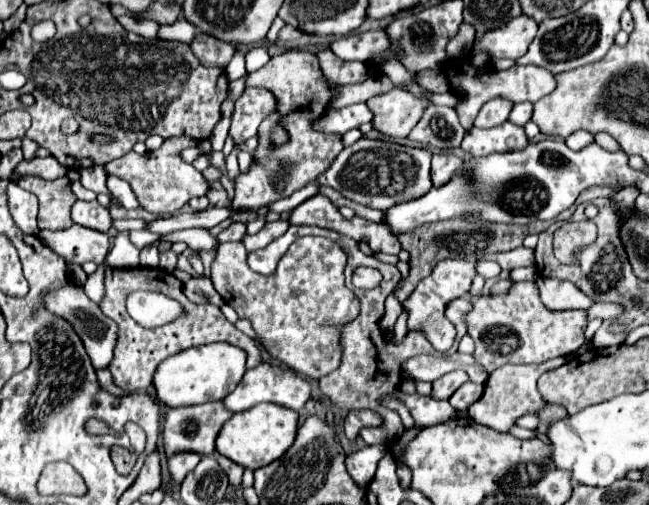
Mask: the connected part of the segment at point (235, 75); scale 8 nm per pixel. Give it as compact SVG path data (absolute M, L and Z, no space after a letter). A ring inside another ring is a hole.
M237 52L237 54L233 56L233 60L231 60L229 66L225 68L225 72L227 72L227 78L229 78L229 80L239 80L239 78L243 78L243 76L247 74L247 70L245 70L245 60L243 60L243 54L241 54L241 52Z

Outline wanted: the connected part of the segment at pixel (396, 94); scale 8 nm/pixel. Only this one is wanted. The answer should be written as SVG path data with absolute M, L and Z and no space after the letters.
M393 88L387 94L369 98L367 106L373 112L371 124L375 130L391 138L407 138L425 108L431 106L431 100L427 96L415 96Z

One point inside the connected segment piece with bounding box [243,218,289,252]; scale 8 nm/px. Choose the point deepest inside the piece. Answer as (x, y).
(273, 228)

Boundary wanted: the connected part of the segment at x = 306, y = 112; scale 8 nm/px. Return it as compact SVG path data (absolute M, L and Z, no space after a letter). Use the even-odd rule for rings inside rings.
M289 50L279 56L273 56L263 68L245 76L245 86L267 88L275 94L279 102L275 114L271 114L271 118L267 118L259 128L261 142L253 154L255 160L259 162L255 162L247 174L239 174L235 184L233 208L241 212L255 212L261 206L287 198L299 188L317 180L323 172L331 168L333 160L343 150L343 144L341 144L341 136L331 136L331 134L327 136L311 130L311 122L325 112L333 96L333 86L325 82L315 54L307 50ZM275 122L283 122L285 126L289 126L287 132L291 134L291 138L287 146L279 146L279 148L267 146L267 138Z

